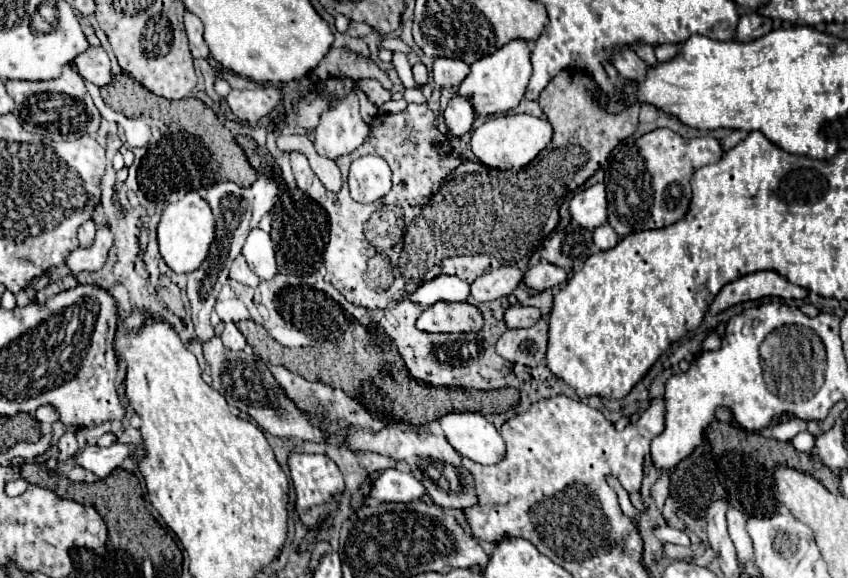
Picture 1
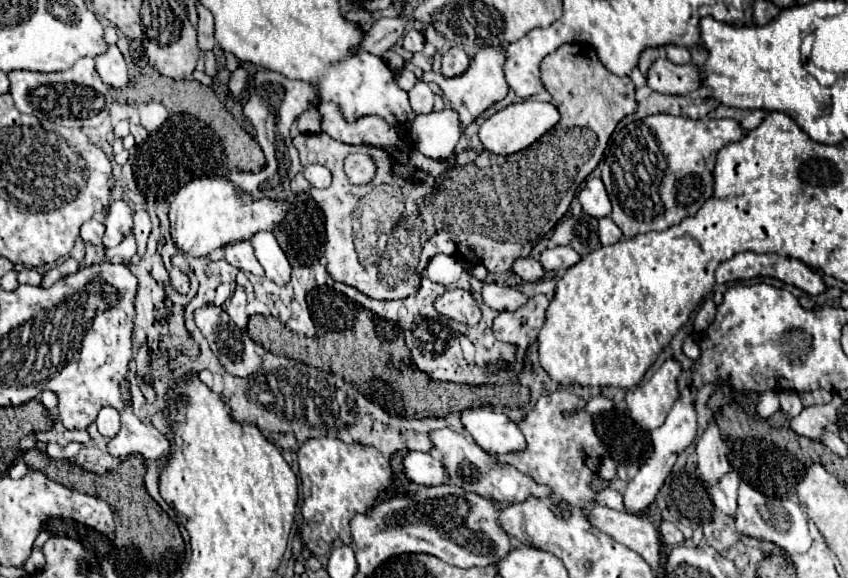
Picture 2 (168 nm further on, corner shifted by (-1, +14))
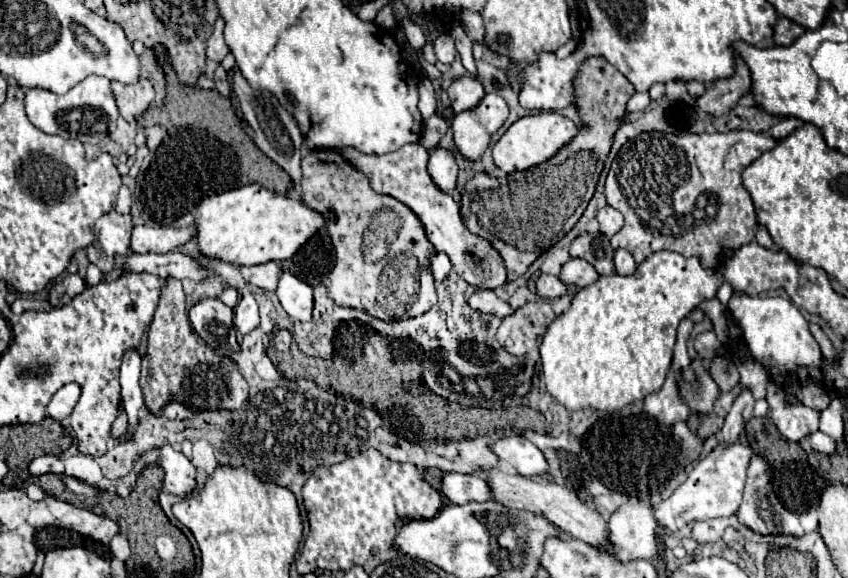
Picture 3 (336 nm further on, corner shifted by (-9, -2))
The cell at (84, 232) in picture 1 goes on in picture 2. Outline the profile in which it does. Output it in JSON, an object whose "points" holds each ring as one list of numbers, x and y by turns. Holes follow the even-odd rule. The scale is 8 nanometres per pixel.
{"points":[[95,218,87,220,81,226,81,238,83,238,83,242,91,242,93,246,103,246,103,232,105,232,103,222,99,222]]}

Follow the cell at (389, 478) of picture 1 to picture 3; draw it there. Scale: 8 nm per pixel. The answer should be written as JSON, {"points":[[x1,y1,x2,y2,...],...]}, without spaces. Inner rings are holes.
{"points":[[453,472,443,474,443,478,441,478,441,494,451,504,487,502,487,500,491,500,489,484,479,474,453,474]]}

